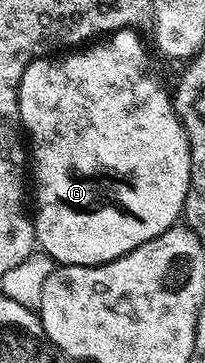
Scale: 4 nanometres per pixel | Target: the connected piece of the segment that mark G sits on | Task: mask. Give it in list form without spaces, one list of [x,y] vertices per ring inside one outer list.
[[[133,29],[114,31],[84,49],[77,49],[60,57],[36,59],[34,63],[27,65],[21,78],[17,90],[17,108],[21,110],[21,125],[31,144],[31,183],[32,186],[33,183],[37,186],[37,215],[35,211],[32,216],[33,230],[37,232],[36,246],[51,256],[54,264],[95,267],[99,263],[110,263],[112,259],[118,259],[128,251],[134,251],[139,245],[159,237],[182,218],[185,210],[185,198],[189,192],[189,139],[185,136],[185,126],[181,124],[181,118],[177,116],[170,88],[168,91],[161,84],[160,77],[153,72],[149,51],[137,35],[140,34]]]

